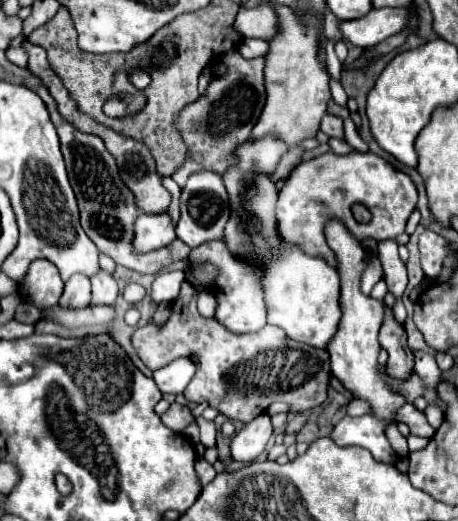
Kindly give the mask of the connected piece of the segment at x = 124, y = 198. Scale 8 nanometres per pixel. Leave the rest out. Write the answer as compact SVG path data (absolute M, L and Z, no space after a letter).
M26 84L26 86L34 92L38 92L38 96L48 106L48 112L50 112L52 122L54 122L54 126L58 130L58 136L60 136L68 178L70 178L72 190L74 190L76 200L78 200L82 228L92 238L92 242L98 246L98 250L108 254L116 264L120 264L124 268L130 268L138 274L156 274L176 260L186 260L188 254L190 254L190 248L178 238L168 246L154 250L154 252L138 254L134 250L134 246L132 246L134 218L138 218L140 210L134 204L134 194L130 192L130 188L124 186L124 182L118 174L118 166L116 166L114 156L106 150L104 142L98 136L90 136L90 134L84 134L84 132L76 130L68 120L64 120L58 114L56 100L50 96L50 92L46 90L44 84Z

